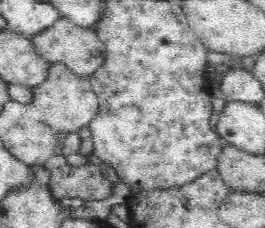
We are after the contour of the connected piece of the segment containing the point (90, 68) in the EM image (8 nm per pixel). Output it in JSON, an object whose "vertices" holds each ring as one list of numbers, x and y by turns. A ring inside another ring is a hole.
{"vertices":[[66,17,58,18,50,27,32,36,32,44,40,57,51,63,62,63,76,75,88,77,88,73,94,73,106,59,104,42,93,27,80,27]]}

